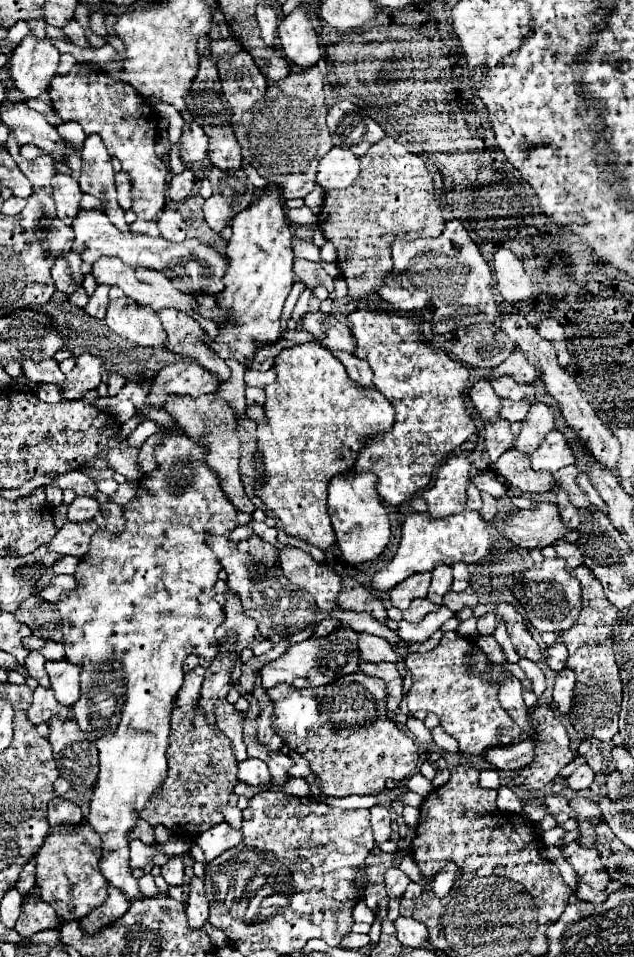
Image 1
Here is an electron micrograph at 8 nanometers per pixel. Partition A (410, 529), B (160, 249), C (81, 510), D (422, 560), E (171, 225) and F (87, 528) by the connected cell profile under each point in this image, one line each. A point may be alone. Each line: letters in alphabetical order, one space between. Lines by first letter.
A D
B
C
E
F

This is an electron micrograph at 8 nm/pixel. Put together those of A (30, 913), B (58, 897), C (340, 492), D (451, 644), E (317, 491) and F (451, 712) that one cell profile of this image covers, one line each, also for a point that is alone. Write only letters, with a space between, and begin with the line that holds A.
A
B
C
D F
E

